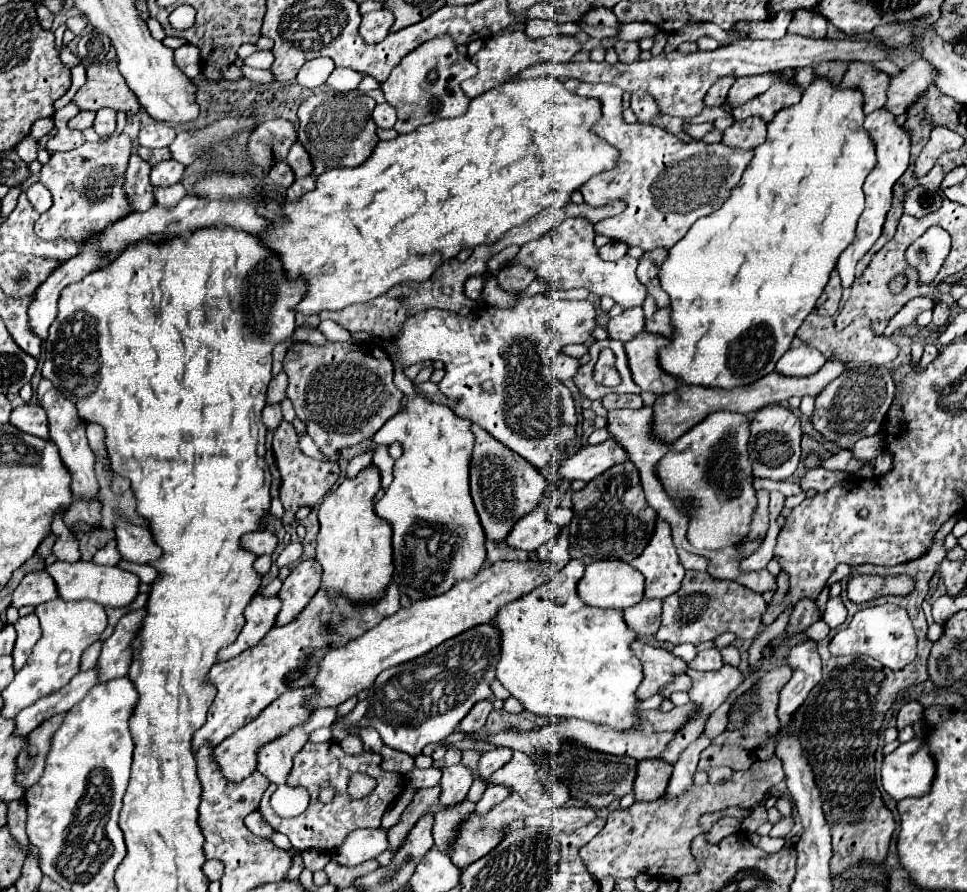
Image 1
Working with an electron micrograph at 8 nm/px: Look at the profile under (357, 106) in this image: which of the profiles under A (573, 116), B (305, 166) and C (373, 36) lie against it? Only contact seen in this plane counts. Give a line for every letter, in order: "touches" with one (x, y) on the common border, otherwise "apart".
A: touches (333, 168)
B: touches (309, 159)
C: apart

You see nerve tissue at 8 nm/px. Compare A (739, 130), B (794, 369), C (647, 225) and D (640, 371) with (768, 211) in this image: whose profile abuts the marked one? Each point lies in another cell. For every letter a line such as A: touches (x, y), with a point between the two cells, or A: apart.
A: touches (765, 137)
B: touches (778, 360)
C: touches (720, 205)
D: touches (663, 368)

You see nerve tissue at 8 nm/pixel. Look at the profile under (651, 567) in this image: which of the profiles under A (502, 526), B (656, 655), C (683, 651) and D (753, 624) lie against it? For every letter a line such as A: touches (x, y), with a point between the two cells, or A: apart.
A: apart
B: apart
C: apart
D: touches (679, 588)

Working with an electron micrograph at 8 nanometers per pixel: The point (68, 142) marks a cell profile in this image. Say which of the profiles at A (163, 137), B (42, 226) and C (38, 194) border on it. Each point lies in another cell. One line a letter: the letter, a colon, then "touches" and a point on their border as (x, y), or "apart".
A: apart
B: touches (67, 150)
C: apart

